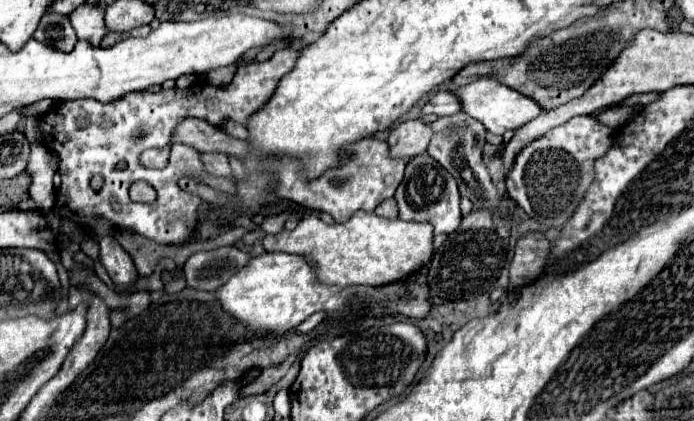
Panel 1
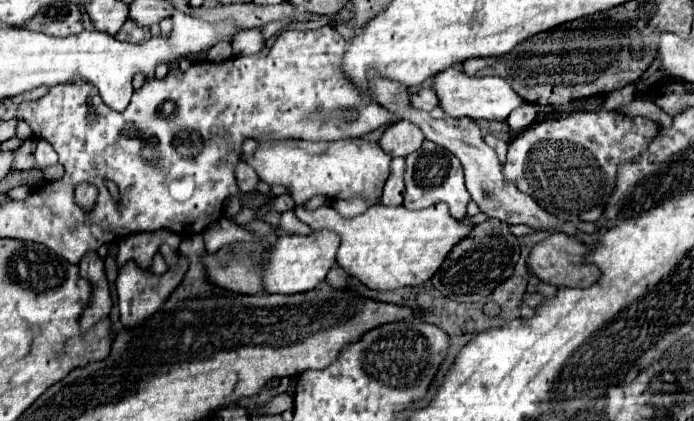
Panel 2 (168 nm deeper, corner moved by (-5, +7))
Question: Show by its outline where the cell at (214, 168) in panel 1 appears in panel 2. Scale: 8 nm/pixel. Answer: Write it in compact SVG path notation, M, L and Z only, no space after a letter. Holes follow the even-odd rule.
M239 161L239 163L235 165L235 179L237 179L239 191L243 191L243 193L253 191L255 185L257 185L257 181L259 181L257 173L255 173L245 161Z

